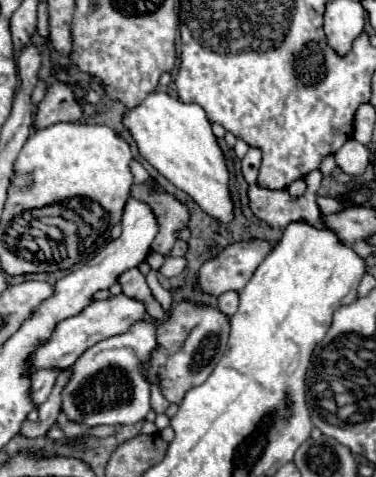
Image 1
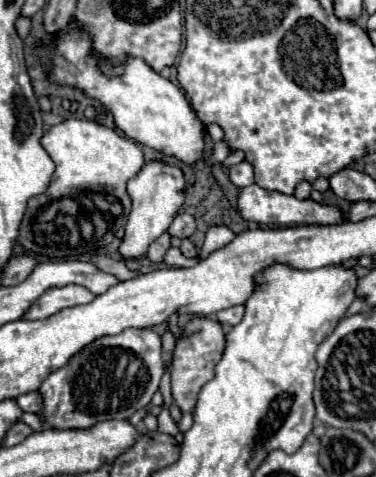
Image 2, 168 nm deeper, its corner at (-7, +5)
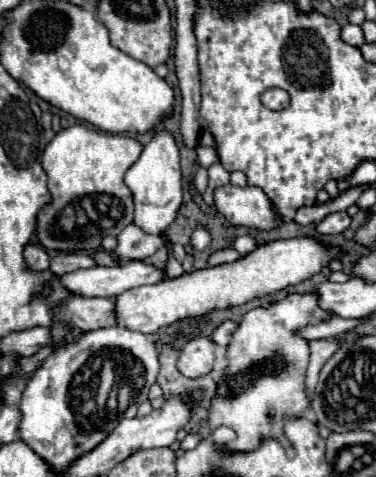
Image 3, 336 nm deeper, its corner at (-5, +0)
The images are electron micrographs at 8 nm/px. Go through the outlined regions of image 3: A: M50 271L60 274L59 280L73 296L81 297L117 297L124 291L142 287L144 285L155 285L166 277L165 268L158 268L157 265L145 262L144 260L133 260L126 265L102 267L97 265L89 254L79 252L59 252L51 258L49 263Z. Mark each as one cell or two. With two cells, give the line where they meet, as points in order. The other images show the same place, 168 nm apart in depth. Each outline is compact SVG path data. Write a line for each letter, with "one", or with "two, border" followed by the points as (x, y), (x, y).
A: two, border (96, 265), (94, 264), (87, 268), (77, 268), (60, 274)

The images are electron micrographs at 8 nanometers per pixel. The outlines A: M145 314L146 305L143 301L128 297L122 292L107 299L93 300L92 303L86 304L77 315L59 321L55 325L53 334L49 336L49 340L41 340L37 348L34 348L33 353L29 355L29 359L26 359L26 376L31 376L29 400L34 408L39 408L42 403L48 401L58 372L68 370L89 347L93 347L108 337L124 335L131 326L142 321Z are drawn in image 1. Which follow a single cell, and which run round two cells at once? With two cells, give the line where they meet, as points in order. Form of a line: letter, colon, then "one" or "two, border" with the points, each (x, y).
A: two, border (57, 372), (54, 369), (39, 369), (31, 376)

